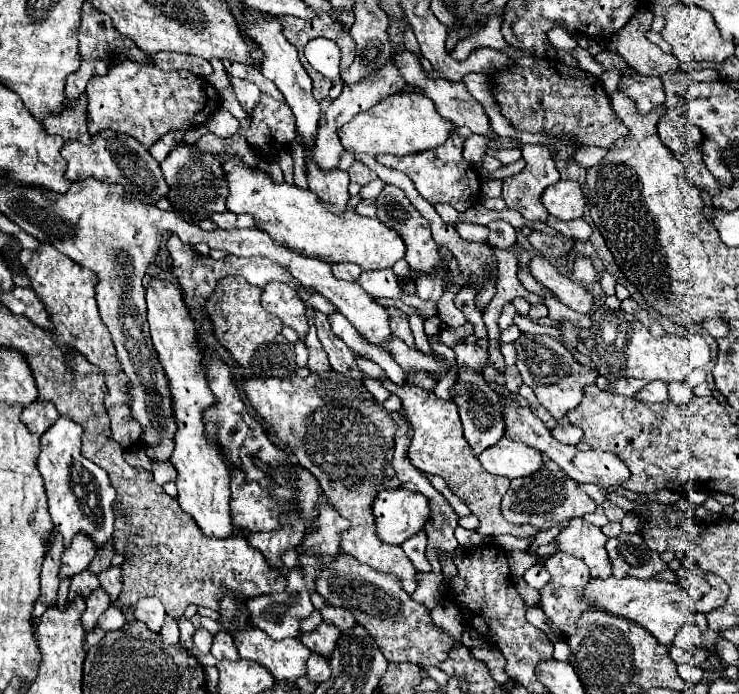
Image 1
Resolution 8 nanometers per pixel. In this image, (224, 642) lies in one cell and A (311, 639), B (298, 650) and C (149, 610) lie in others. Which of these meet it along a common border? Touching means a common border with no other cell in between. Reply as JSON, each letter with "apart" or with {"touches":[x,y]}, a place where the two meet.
{"A":"apart","B":{"touches":[232,640]},"C":"apart"}

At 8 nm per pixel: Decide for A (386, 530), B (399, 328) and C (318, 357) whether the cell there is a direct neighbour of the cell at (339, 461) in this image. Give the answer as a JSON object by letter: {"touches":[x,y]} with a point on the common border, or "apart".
{"A":{"touches":[374,516]},"B":"apart","C":{"touches":[320,372]}}

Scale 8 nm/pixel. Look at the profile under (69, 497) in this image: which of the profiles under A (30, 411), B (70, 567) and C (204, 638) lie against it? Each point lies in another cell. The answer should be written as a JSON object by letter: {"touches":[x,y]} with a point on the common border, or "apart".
{"A":{"touches":[51,424]},"B":{"touches":[86,534]},"C":"apart"}

